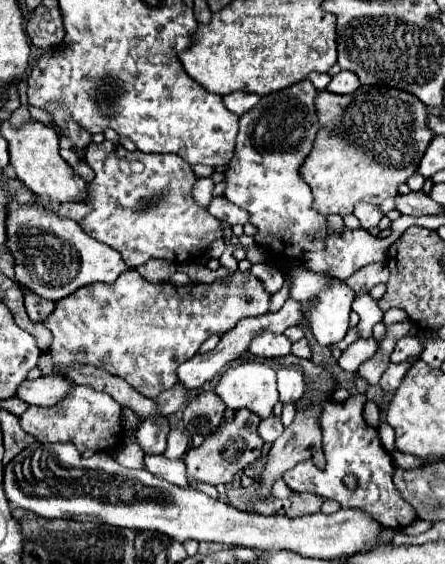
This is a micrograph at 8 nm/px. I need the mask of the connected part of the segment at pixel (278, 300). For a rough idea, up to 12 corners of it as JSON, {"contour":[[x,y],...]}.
{"contour":[[289,284],[271,296],[269,312],[277,312],[289,298]]}

